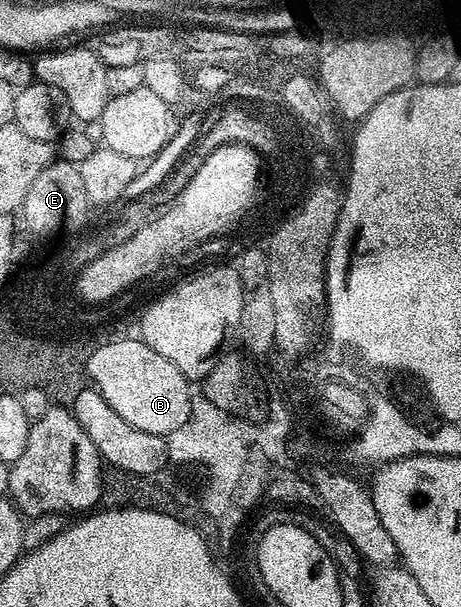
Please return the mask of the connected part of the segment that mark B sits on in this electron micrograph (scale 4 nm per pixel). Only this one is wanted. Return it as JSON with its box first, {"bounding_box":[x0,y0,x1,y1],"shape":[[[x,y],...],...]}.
{"bounding_box":[85,342,194,438],"shape":[[[144,342],[138,344],[112,343],[102,346],[91,355],[85,366],[92,387],[111,402],[116,410],[131,426],[138,430],[147,430],[147,434],[155,434],[166,438],[172,432],[180,433],[189,416],[193,413],[194,393],[189,393],[190,381],[163,354],[155,354],[151,346]]]}

